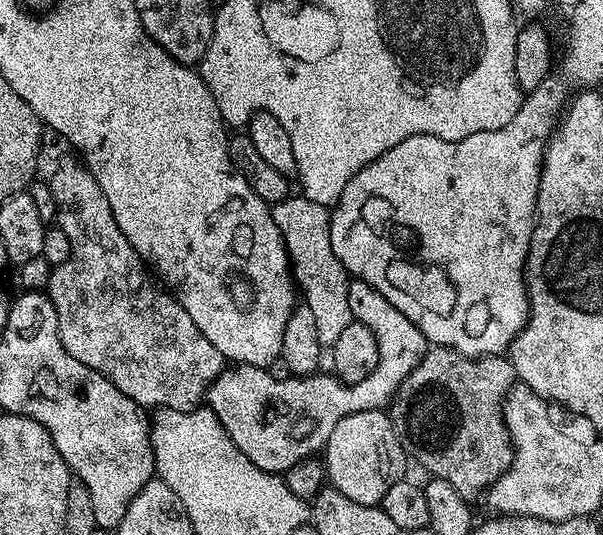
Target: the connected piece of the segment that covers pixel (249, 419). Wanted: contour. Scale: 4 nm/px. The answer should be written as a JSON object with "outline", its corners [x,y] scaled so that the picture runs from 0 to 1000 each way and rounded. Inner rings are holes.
{"outline":[[[597,523],[579,529],[577,566],[580,591],[587,602],[600,602],[615,613],[615,628],[629,643],[629,673],[622,695],[609,710],[584,718],[559,718],[552,736],[512,736],[514,708],[484,703],[473,710],[456,710],[444,690],[431,684],[381,682],[347,720],[345,764],[353,766],[383,822],[430,875],[444,886],[471,888],[486,869],[511,858],[512,774],[539,807],[556,800],[569,778],[610,766],[638,766],[658,740],[658,727],[668,710],[701,673],[708,641],[701,621],[687,602],[675,598],[648,561],[640,561],[630,546],[622,546],[615,531]]]}

